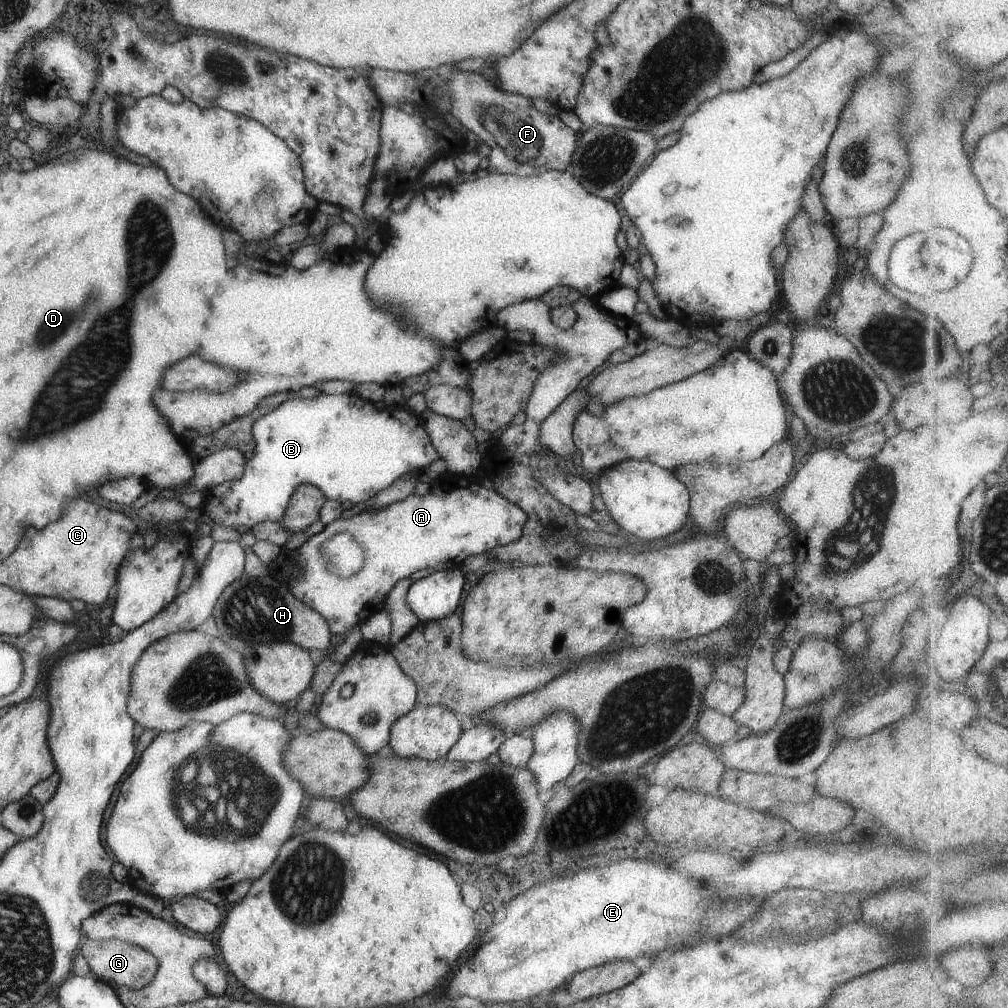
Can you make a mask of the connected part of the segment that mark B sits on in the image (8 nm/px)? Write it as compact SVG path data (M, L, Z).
M353 390L337 394L319 393L311 400L285 400L275 410L261 416L251 430L251 436L255 440L255 455L244 462L241 478L230 486L217 486L203 492L201 510L213 524L244 526L250 529L265 520L280 521L292 492L301 483L316 486L326 499L339 501L340 504L351 502L353 506L369 500L380 490L387 488L396 478L403 476L403 473L421 475L436 458L440 458L425 428L409 410L394 406L380 406L375 409L371 402L355 396Z

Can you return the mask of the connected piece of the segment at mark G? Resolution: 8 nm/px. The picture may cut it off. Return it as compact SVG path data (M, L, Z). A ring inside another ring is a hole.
M87 939L79 948L78 954L86 960L90 974L103 982L107 982L112 987L140 989L154 977L158 967L158 960L150 952L119 939L102 941Z

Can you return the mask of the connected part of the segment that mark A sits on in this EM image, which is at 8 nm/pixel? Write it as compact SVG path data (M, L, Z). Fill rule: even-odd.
M445 472L431 482L425 495L411 494L399 502L394 502L370 513L361 511L350 518L341 518L328 522L323 529L293 550L296 553L294 573L288 574L288 588L297 599L318 612L325 619L329 632L335 636L347 633L352 627L360 626L370 615L382 609L386 594L403 577L421 568L449 570L460 566L468 556L487 552L495 547L509 546L522 535L526 514L516 504L509 502L493 489L481 487L476 476L466 477ZM336 532L348 532L354 541L364 548L361 568L347 578L338 577L328 571L321 552L322 542Z

